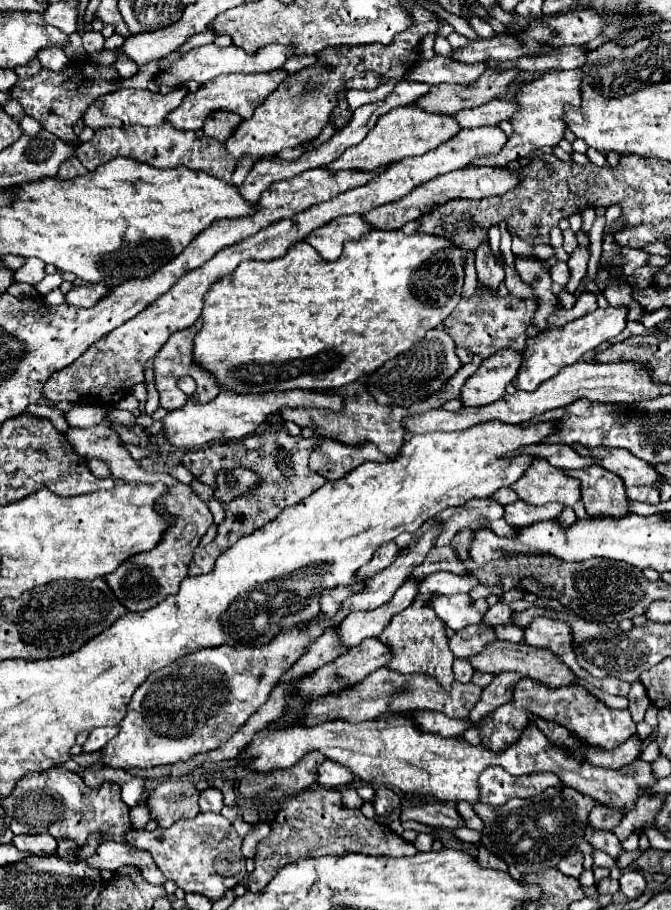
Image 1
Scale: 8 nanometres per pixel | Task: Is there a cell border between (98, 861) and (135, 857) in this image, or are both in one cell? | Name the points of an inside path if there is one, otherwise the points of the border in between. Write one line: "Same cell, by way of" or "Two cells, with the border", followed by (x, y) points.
Same cell, by way of (116, 856)

